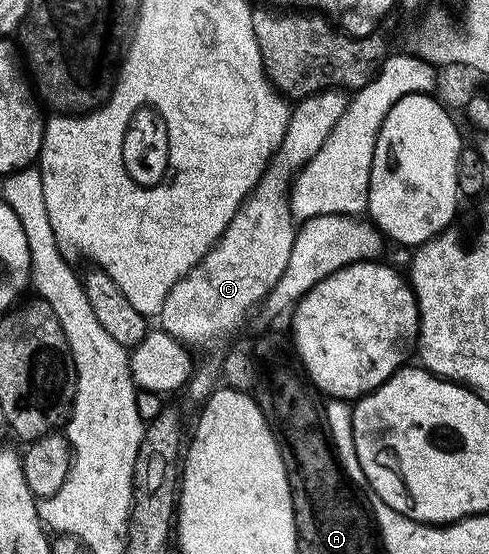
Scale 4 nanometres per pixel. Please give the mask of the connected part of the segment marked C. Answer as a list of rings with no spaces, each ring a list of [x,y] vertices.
[[[325,89],[294,105],[283,142],[269,160],[259,182],[212,249],[168,291],[159,317],[160,331],[171,334],[193,350],[213,348],[223,343],[256,305],[264,303],[291,258],[297,229],[289,204],[292,183],[326,144],[331,130],[345,113],[348,101],[344,91]]]

